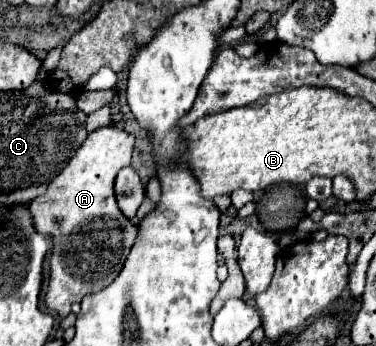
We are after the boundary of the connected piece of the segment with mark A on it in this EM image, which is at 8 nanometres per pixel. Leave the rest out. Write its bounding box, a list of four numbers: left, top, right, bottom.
[30,126,136,318]

